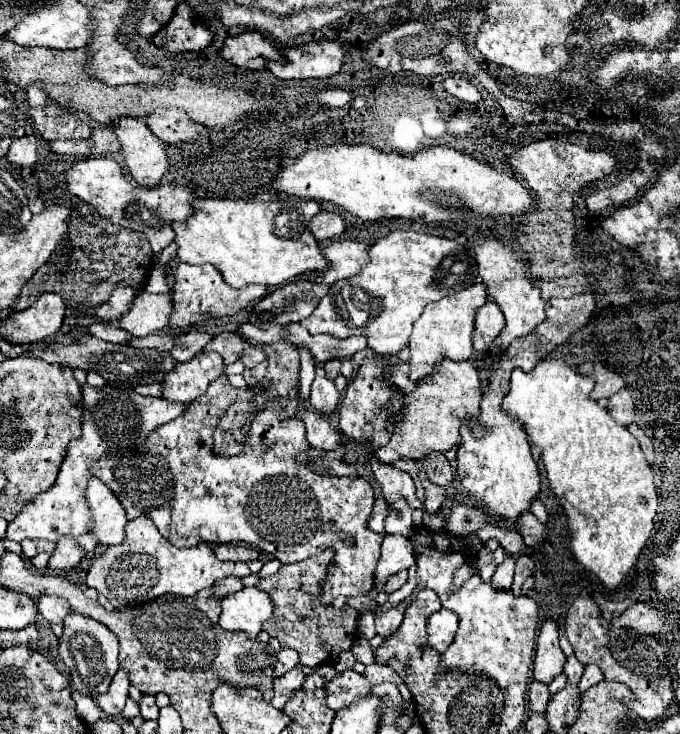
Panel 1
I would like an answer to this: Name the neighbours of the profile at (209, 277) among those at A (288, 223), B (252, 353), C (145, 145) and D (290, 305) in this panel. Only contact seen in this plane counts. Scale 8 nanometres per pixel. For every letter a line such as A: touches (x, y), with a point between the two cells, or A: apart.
A: touches (222, 276)
B: apart
C: apart
D: touches (257, 300)

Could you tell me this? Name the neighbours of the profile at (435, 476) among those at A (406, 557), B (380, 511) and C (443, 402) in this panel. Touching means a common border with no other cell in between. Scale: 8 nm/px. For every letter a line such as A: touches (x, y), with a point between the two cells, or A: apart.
A: apart
B: apart
C: touches (431, 453)

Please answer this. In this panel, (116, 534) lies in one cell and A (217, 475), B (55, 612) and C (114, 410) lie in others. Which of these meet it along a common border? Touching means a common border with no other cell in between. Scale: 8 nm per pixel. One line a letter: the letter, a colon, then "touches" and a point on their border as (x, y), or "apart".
A: touches (115, 494)
B: apart
C: touches (88, 505)

